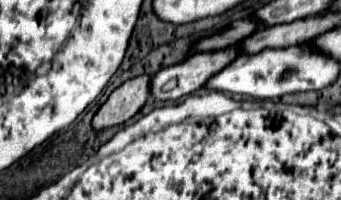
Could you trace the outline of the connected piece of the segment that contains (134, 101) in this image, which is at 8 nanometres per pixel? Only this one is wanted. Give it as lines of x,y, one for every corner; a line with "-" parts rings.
146,75
128,79
126,83
122,83
116,91
112,91
108,101
96,111
92,119
92,127
96,131
102,131
108,127
126,123
146,103
148,83
150,83
150,77

